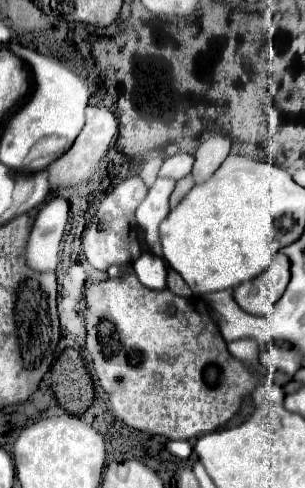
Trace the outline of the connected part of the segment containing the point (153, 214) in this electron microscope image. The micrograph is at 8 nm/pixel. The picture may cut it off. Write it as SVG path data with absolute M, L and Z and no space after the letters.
M156 179L156 183L148 189L146 199L136 209L136 221L144 229L146 245L158 257L162 257L158 225L160 225L160 219L164 219L170 211L168 197L170 197L174 185L176 185L174 179Z

